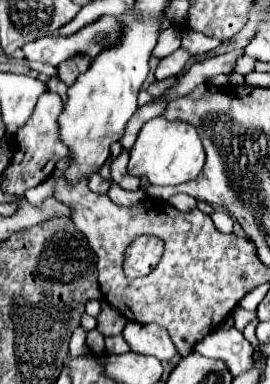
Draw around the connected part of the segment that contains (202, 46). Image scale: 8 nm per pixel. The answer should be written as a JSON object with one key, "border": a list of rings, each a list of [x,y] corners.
{"border":[[[181,32],[181,40],[183,40],[181,48],[189,50],[193,56],[213,50],[220,44],[220,40],[203,36],[199,32]]]}

